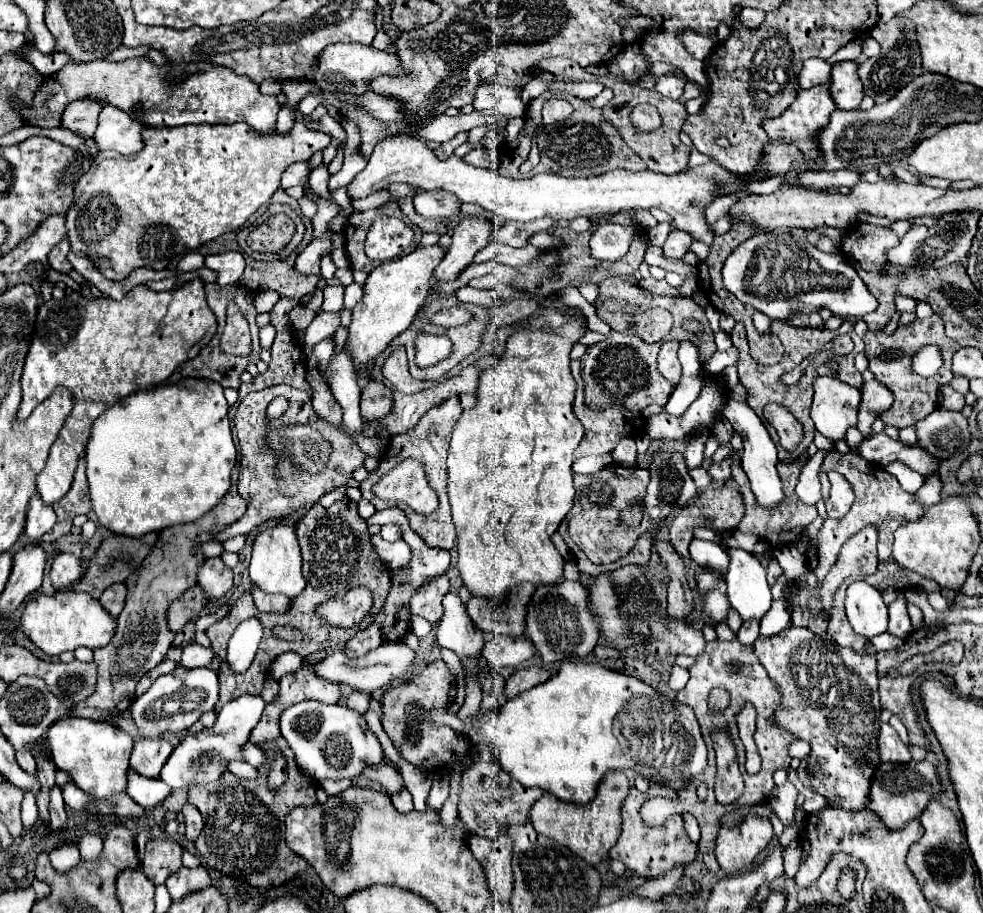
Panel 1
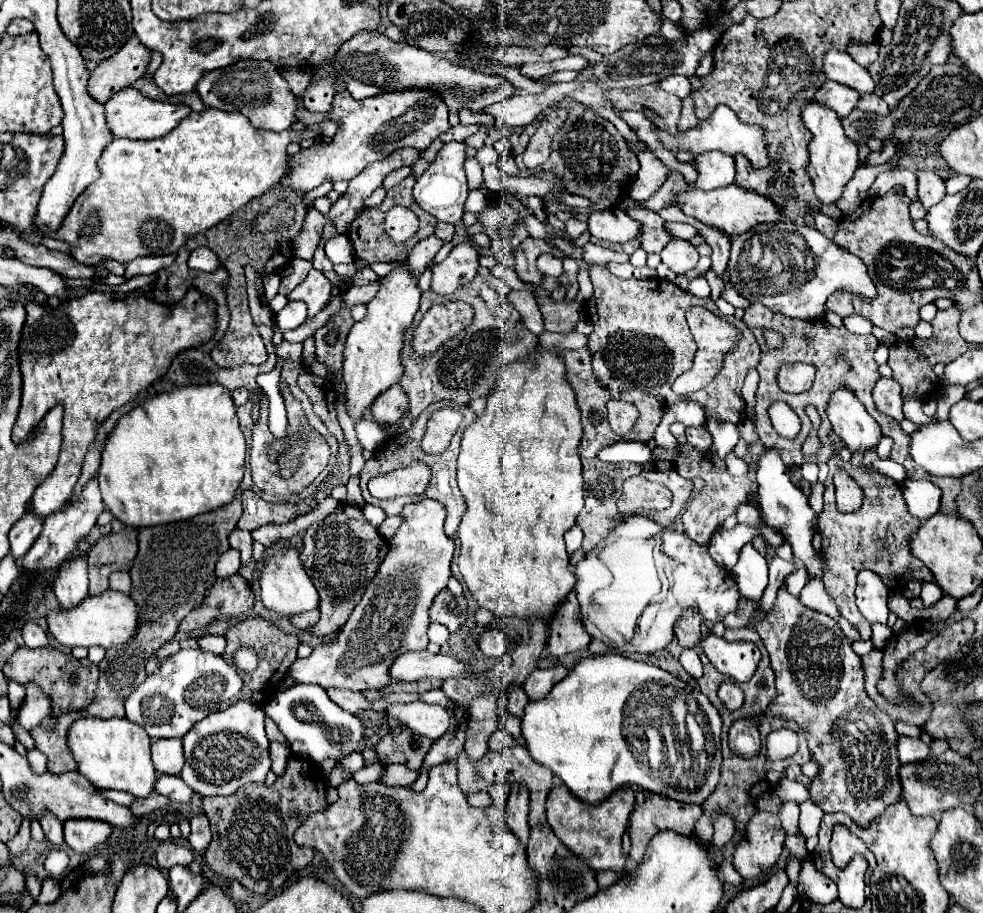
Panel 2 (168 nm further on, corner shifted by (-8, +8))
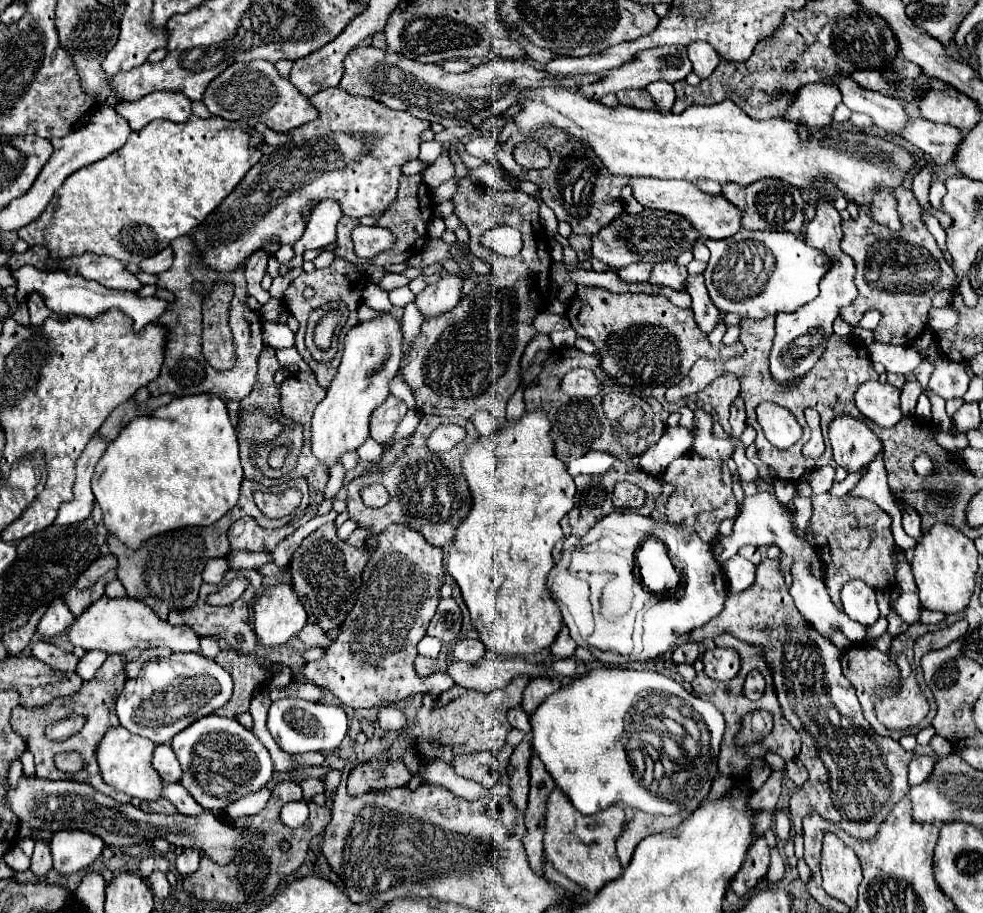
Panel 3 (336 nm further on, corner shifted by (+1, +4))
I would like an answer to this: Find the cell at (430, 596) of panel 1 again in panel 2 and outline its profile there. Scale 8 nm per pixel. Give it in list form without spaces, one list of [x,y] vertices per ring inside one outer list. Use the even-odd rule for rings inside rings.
[[[444,588],[430,606],[430,620],[444,624],[450,632],[456,632],[466,620],[466,614],[462,614],[464,610],[466,610],[466,600],[454,596],[448,588]]]

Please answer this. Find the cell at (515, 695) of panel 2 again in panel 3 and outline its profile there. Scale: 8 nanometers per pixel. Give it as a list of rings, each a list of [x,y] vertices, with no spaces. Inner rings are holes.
[[[511,708],[509,710],[509,724],[513,726],[513,728],[517,728],[517,730],[521,730],[521,732],[525,732],[525,734],[529,734],[531,732],[531,724],[529,724],[529,714],[523,710],[523,708]]]

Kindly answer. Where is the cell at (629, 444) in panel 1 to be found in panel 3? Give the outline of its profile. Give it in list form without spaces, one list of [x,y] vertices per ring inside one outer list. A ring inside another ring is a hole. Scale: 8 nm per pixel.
[[[587,452],[585,456],[571,460],[567,464],[567,470],[571,472],[573,478],[579,474],[603,474],[605,470],[609,470],[613,462],[615,462],[615,456],[607,452]]]

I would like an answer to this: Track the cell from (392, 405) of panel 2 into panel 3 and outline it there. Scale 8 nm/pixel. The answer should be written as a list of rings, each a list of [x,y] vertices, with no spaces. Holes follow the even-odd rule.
[[[389,396],[387,402],[381,404],[371,416],[371,438],[381,446],[391,444],[397,424],[403,420],[405,414],[407,414],[405,402],[395,396]]]

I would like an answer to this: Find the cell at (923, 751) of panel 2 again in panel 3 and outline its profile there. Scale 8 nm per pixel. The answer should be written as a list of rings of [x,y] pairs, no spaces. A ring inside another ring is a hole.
[[[913,756],[909,762],[909,784],[923,784],[933,774],[933,764],[929,756]]]

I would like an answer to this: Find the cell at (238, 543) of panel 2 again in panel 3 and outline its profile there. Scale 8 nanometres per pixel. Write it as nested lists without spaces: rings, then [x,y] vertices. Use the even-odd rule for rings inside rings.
[[[229,552],[227,562],[231,568],[261,568],[271,562],[269,552]]]

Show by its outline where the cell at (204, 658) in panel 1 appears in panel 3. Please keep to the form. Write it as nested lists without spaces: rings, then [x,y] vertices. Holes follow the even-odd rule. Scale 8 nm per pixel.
[[[201,638],[201,654],[207,656],[207,658],[214,659],[217,656],[217,652],[220,652],[219,642],[217,638]]]

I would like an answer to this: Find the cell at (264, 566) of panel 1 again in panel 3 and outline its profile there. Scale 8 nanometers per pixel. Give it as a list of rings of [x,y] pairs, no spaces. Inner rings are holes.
[[[289,584],[267,588],[255,602],[255,634],[265,650],[275,650],[297,636],[305,626],[307,614]]]

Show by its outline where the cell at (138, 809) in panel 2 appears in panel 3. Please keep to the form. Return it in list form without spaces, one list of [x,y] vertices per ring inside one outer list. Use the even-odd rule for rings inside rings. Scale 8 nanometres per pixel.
[[[161,798],[157,802],[141,802],[141,810],[145,810],[145,812],[161,812],[161,814],[177,814],[177,808],[165,798]]]

